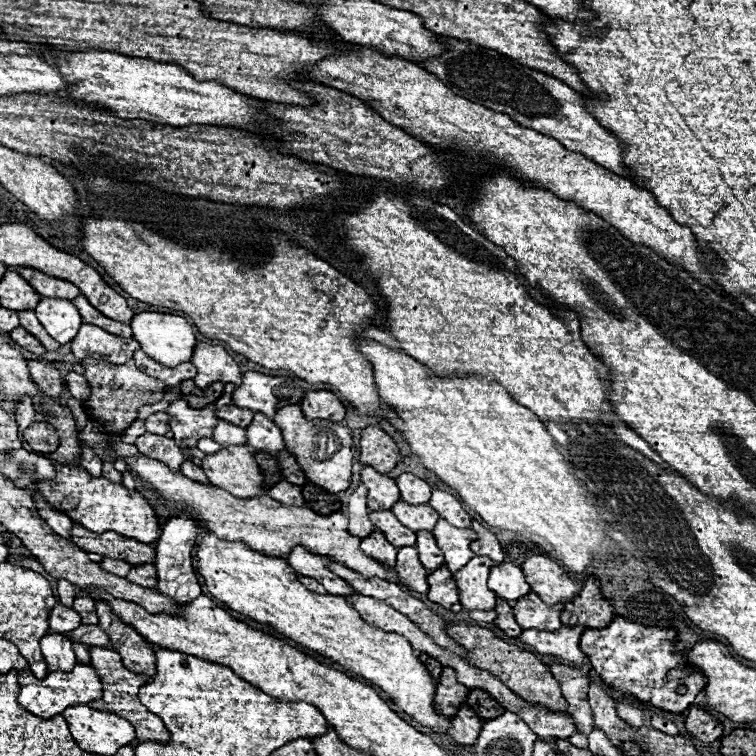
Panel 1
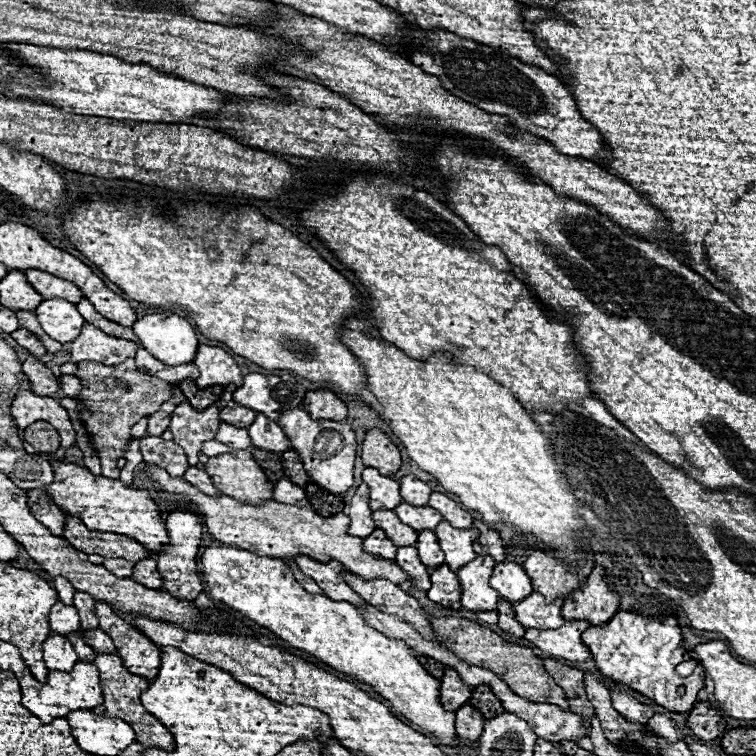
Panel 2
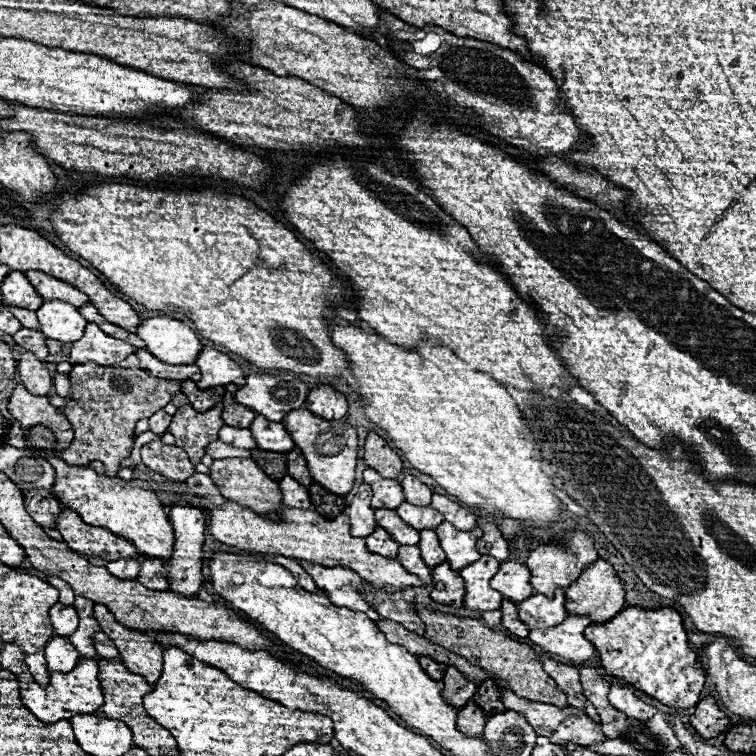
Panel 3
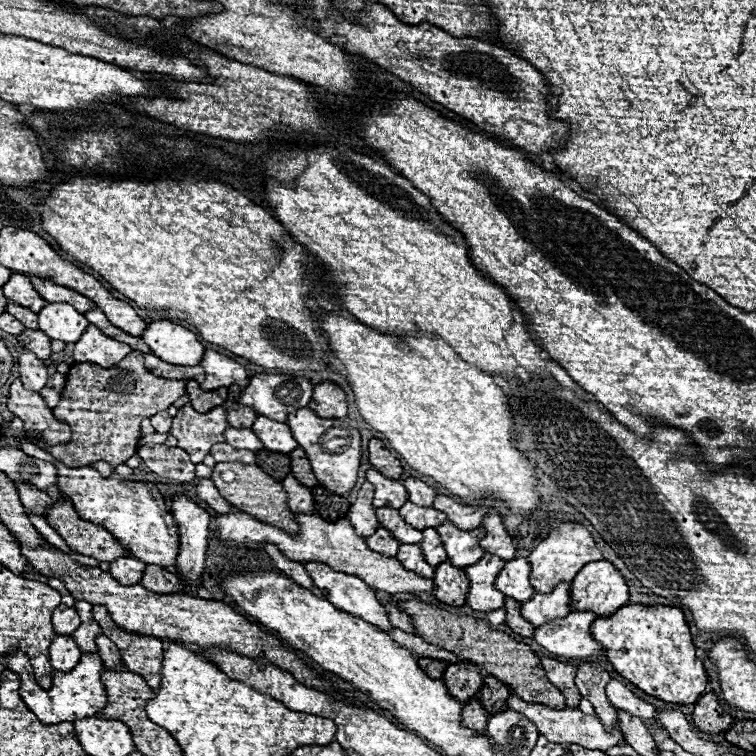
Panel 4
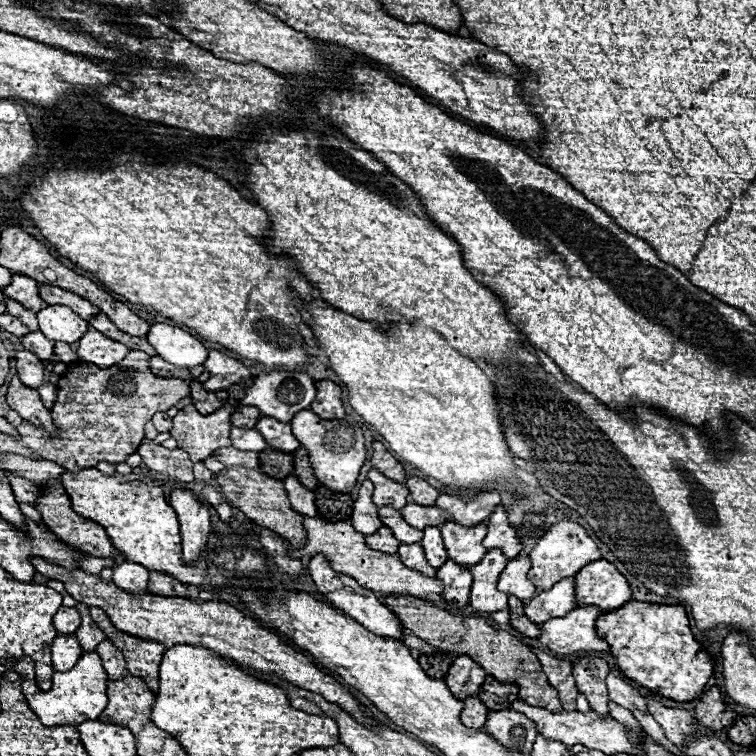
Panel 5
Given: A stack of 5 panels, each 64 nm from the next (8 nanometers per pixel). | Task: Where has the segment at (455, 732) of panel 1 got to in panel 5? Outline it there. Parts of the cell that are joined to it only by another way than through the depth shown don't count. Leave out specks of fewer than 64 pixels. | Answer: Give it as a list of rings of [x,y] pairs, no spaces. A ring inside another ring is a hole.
[[[470,696],[464,700],[464,710],[462,710],[462,722],[468,728],[482,728],[488,716],[488,708],[482,704],[478,696]]]

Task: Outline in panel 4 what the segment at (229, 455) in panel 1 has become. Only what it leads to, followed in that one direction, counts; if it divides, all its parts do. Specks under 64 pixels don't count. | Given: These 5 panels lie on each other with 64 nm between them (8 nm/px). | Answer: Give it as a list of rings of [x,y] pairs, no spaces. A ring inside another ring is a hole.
[[[220,462],[214,468],[212,480],[216,484],[216,488],[220,490],[220,494],[238,510],[248,512],[250,516],[254,516],[256,520],[270,524],[270,526],[278,526],[280,530],[288,532],[288,534],[296,534],[298,532],[298,524],[292,516],[292,510],[288,508],[288,496],[282,488],[282,484],[278,480],[272,480],[272,476],[268,476],[266,472],[262,472],[258,466],[250,466],[250,464],[240,464],[240,462]],[[232,472],[234,480],[226,482],[224,474]]]

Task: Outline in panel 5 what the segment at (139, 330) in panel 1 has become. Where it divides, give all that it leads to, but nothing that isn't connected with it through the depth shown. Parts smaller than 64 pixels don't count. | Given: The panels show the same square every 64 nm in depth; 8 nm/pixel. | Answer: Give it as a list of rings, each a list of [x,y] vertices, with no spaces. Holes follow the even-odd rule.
[[[154,324],[148,342],[174,366],[200,366],[208,356],[208,348],[196,336],[168,324]]]

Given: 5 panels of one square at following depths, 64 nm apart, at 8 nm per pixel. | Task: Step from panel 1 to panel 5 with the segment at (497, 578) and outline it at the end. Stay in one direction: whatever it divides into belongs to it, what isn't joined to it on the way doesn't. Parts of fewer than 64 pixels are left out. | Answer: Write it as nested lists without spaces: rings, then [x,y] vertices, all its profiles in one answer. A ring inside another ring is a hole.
[[[512,558],[508,560],[506,570],[498,578],[498,590],[518,596],[520,600],[530,600],[536,594],[534,582],[528,578],[530,570],[530,560],[528,558]]]

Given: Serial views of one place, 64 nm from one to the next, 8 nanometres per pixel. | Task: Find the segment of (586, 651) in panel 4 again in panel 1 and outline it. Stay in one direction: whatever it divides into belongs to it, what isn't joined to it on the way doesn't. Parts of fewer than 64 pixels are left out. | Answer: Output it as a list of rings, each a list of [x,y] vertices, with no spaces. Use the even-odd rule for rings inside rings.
[[[562,626],[556,632],[536,632],[530,628],[520,634],[520,640],[530,644],[538,654],[560,656],[580,664],[586,660],[586,654],[580,650],[580,636],[584,630],[584,626]]]

